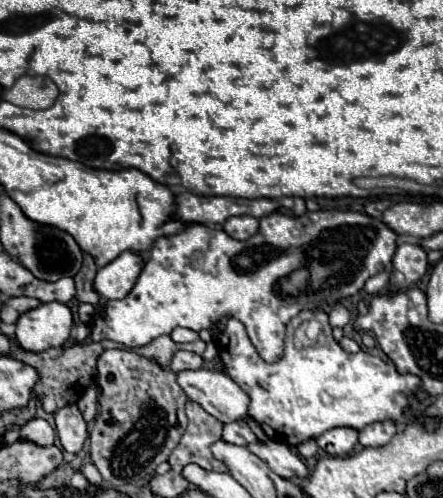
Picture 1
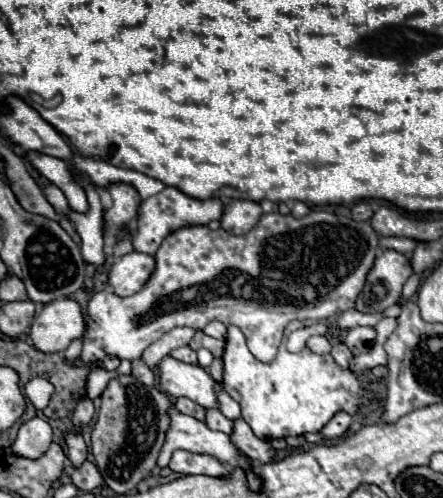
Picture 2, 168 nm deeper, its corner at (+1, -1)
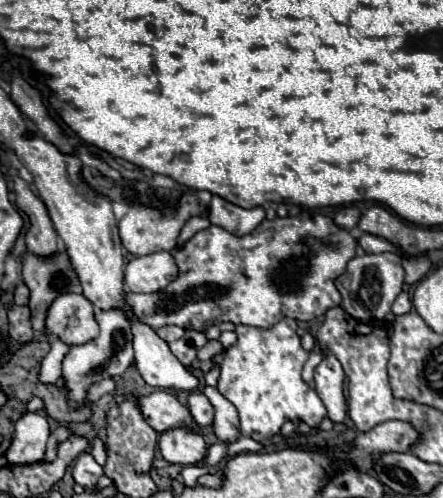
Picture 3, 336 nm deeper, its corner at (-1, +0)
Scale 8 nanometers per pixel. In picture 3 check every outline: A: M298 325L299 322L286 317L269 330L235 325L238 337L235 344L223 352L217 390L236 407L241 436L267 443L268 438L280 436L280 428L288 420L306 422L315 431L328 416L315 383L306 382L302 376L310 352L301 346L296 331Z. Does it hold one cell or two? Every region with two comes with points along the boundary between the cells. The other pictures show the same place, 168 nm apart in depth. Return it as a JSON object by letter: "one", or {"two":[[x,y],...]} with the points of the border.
{"A":"one"}

